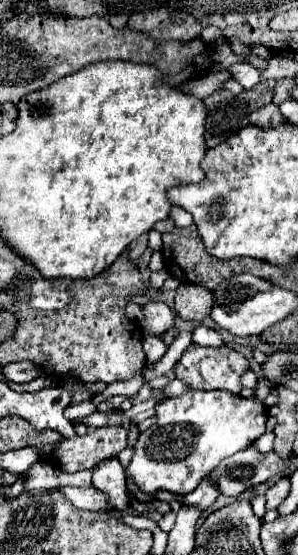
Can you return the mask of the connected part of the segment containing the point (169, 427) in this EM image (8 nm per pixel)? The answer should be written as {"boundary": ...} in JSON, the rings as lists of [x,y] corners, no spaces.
{"boundary":[[[192,390],[176,398],[168,398],[162,404],[156,406],[158,424],[146,428],[138,442],[134,444],[134,454],[130,464],[124,468],[124,474],[134,486],[152,496],[158,490],[168,490],[176,494],[190,494],[200,480],[204,480],[224,458],[248,448],[254,440],[258,440],[266,432],[266,408],[252,396],[252,398],[240,398],[238,394],[230,394],[226,390]]]}

